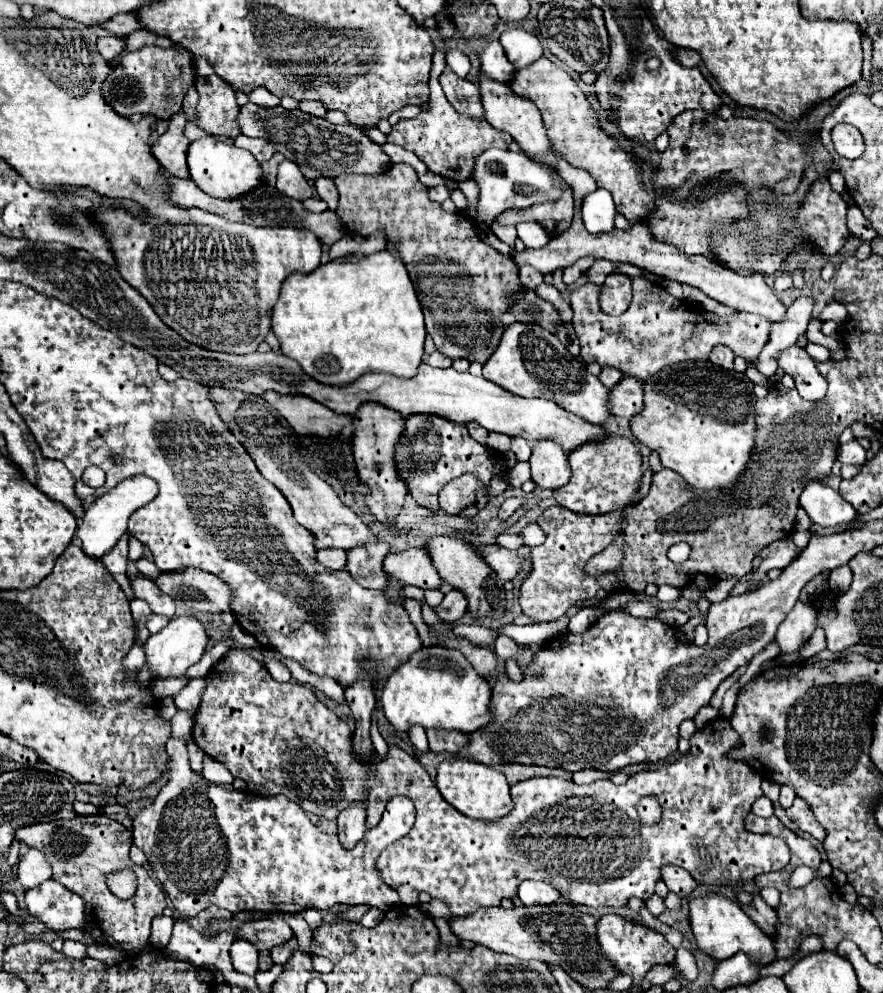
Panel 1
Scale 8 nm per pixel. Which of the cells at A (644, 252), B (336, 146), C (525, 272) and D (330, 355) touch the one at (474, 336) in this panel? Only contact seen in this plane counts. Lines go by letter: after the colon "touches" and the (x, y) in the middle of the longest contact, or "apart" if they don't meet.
A: touches (514, 262)
B: touches (363, 173)
C: touches (518, 278)
D: touches (412, 285)

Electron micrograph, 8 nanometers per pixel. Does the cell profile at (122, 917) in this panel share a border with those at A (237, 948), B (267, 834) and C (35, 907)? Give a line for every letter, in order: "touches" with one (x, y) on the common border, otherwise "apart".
A: apart
B: touches (158, 883)
C: touches (74, 893)

